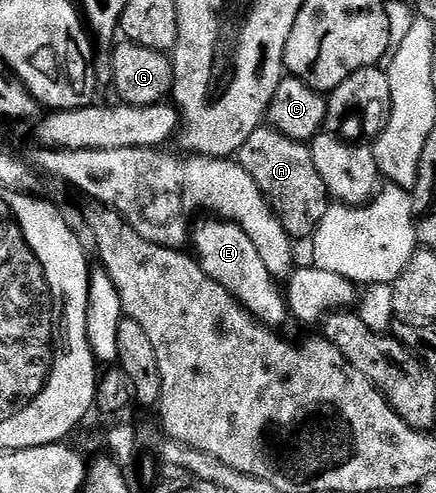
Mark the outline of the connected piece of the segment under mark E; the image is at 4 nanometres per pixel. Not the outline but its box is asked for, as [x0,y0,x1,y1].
[193,215,289,327]

